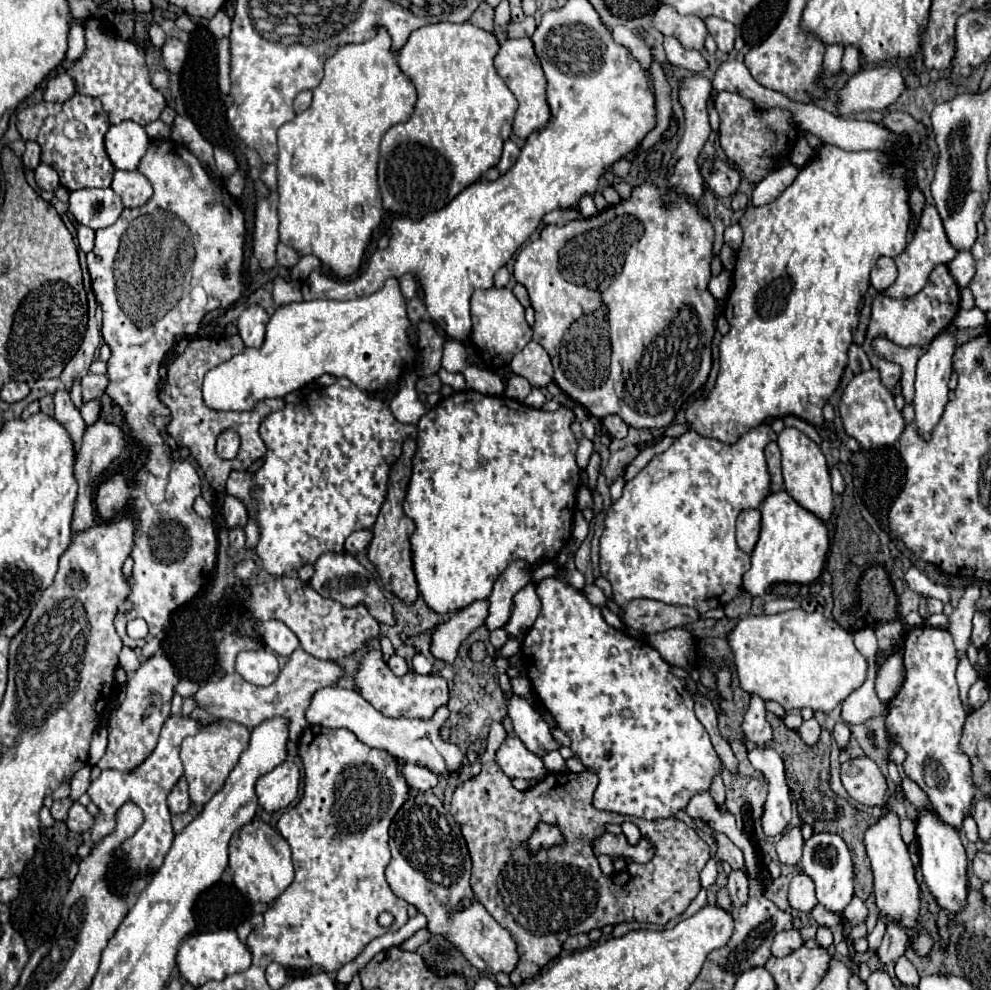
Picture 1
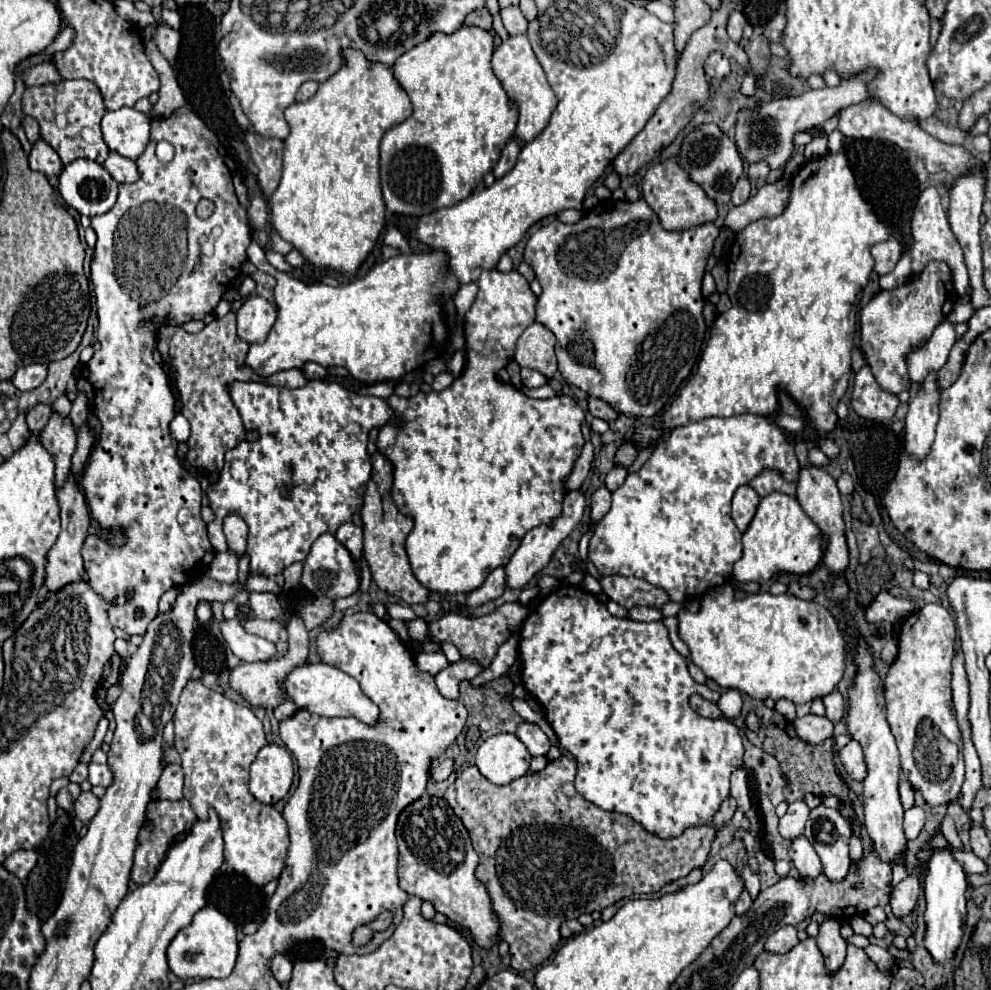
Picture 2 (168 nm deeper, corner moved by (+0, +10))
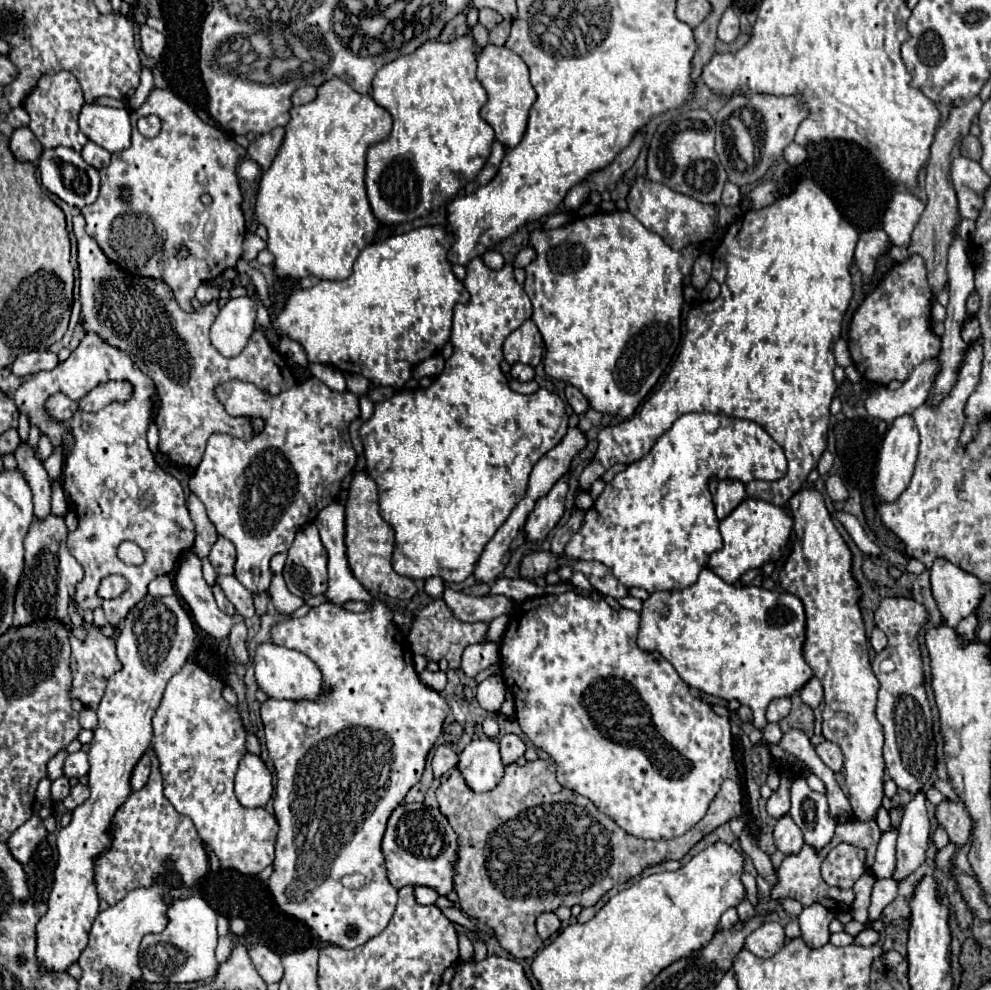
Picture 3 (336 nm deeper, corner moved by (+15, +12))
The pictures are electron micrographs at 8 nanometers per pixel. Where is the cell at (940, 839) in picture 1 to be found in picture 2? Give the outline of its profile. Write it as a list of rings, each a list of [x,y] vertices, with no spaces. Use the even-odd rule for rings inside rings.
[[[937,850],[927,866],[925,874],[925,938],[923,944],[929,950],[933,962],[945,964],[949,962],[963,938],[963,926],[967,920],[967,908],[965,908],[965,890],[967,890],[967,880],[963,866],[947,852],[947,850]]]

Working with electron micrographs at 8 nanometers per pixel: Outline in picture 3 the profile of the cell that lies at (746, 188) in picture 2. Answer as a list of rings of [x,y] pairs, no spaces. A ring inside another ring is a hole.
[[[726,182],[724,192],[722,192],[722,202],[726,206],[738,206],[740,204],[740,188],[734,182]]]

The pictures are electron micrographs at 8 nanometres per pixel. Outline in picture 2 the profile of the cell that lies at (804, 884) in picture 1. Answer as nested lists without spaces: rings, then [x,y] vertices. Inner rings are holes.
[[[805,836],[791,840],[789,856],[791,856],[791,862],[795,864],[795,868],[799,870],[801,878],[811,880],[821,872],[821,860],[819,860],[819,856],[815,854],[815,848],[811,846],[811,842],[807,842]]]

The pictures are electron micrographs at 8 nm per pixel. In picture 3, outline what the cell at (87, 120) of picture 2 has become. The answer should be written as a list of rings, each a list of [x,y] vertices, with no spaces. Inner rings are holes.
[[[58,72],[54,76],[42,76],[32,92],[22,102],[24,110],[30,114],[30,130],[40,140],[44,148],[58,148],[66,146],[76,152],[84,148],[88,138],[80,132],[78,116],[84,106],[84,94],[78,80],[70,72]]]

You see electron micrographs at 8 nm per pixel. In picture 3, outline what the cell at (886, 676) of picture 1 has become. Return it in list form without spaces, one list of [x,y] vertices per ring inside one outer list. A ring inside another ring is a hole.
[[[874,628],[870,634],[870,644],[876,652],[882,652],[886,648],[886,634],[880,628]]]

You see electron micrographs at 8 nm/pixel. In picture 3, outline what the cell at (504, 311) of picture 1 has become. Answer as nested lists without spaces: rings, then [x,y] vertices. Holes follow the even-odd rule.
[[[474,258],[466,266],[466,278],[464,286],[470,294],[468,304],[456,304],[454,306],[454,324],[452,324],[452,336],[450,342],[454,346],[454,354],[446,360],[446,368],[436,380],[432,382],[430,388],[416,388],[416,390],[400,390],[392,398],[378,402],[374,406],[374,414],[368,422],[362,424],[360,428],[360,438],[364,444],[364,456],[366,456],[366,472],[374,478],[378,484],[378,502],[380,502],[380,516],[394,528],[396,532],[396,546],[394,546],[394,556],[392,556],[392,568],[406,578],[412,580],[428,580],[432,576],[442,578],[446,584],[458,584],[464,582],[476,568],[476,562],[484,550],[484,546],[492,540],[496,530],[506,522],[506,518],[512,514],[516,504],[524,498],[526,488],[528,488],[528,476],[534,468],[534,464],[550,452],[554,446],[558,446],[568,430],[568,414],[566,414],[566,404],[558,394],[548,392],[546,388],[540,388],[536,394],[524,396],[516,394],[508,388],[508,380],[502,374],[500,362],[502,362],[502,344],[510,332],[514,332],[522,322],[526,322],[532,316],[532,304],[522,286],[514,280],[512,266],[506,264],[500,270],[488,268],[480,258]]]

